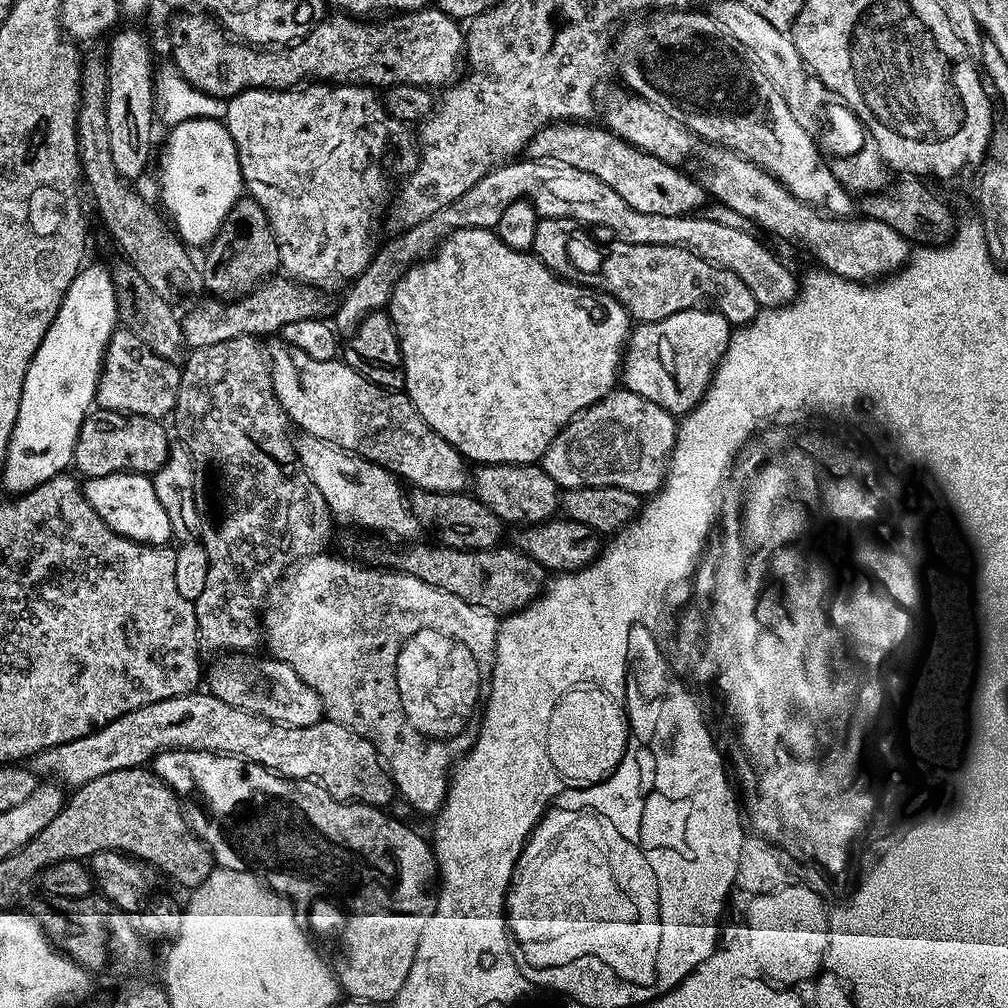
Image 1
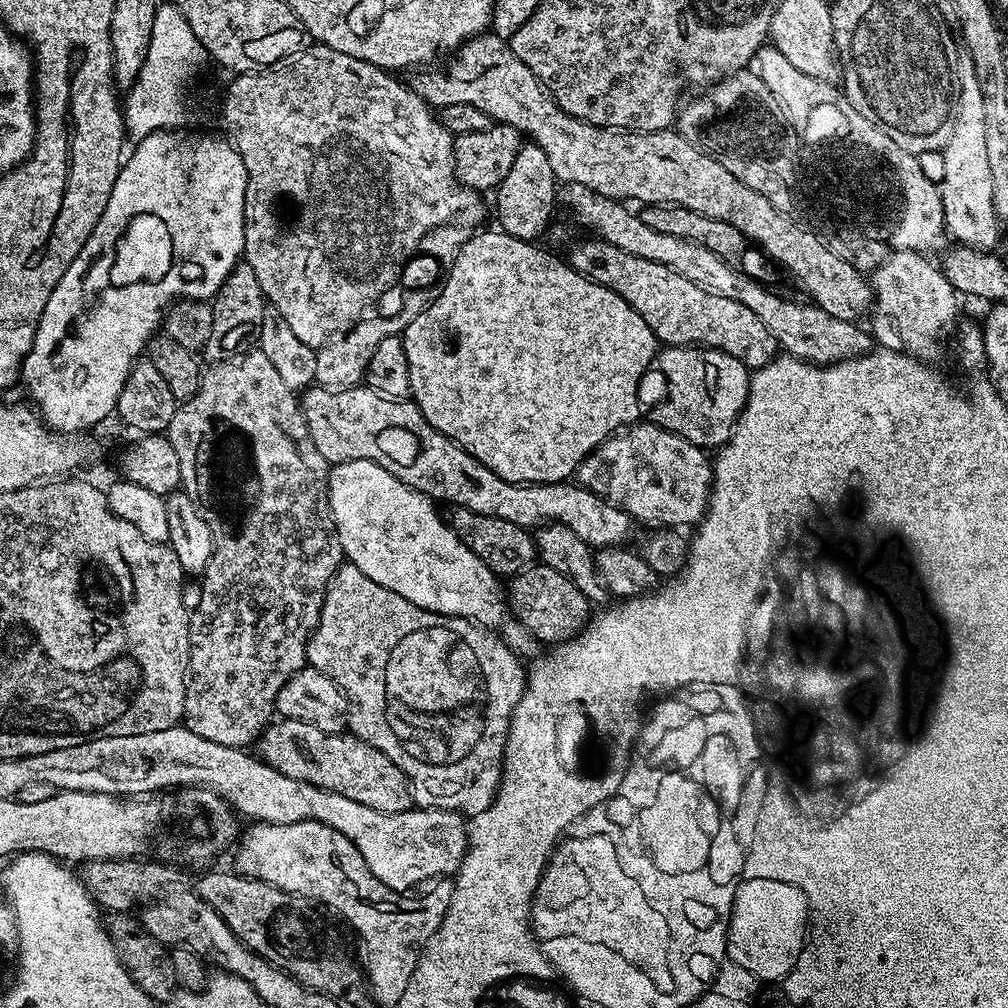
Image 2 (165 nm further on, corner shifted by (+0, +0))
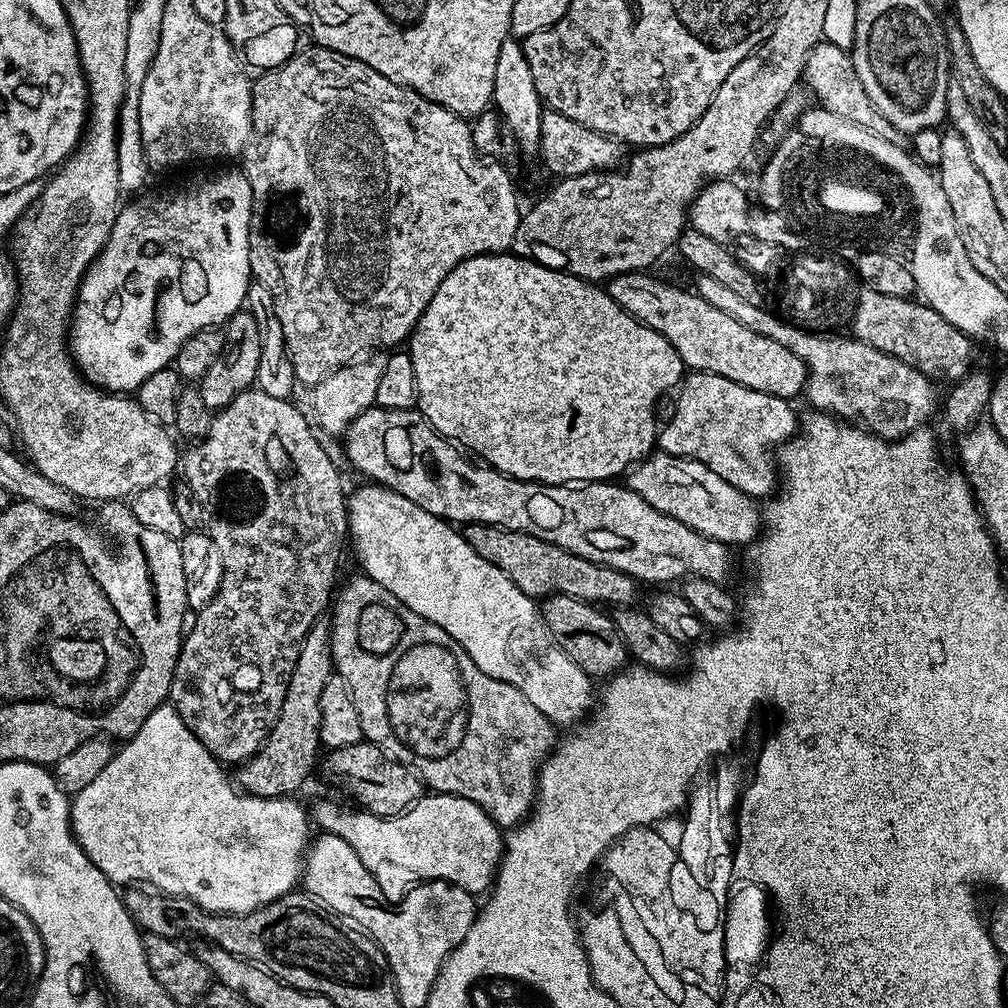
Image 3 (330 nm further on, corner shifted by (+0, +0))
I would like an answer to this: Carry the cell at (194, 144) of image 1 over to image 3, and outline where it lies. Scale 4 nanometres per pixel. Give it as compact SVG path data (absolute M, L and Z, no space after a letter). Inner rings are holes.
M243 171L216 172L205 180L196 180L173 194L172 200L164 196L144 196L137 204L125 203L116 213L116 221L108 235L104 249L96 255L96 260L86 270L76 295L76 306L72 310L72 319L68 329L68 346L72 354L72 363L76 365L81 376L90 384L103 388L105 392L121 394L135 393L136 389L150 378L150 374L158 374L158 370L169 367L175 361L178 350L196 332L203 328L220 326L229 316L245 307L252 267L248 257L248 227L252 217L252 191L247 175Z

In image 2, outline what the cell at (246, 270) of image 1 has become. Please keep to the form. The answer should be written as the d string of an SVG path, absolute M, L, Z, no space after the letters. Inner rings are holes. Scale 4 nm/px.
M247 262L237 263L218 294L211 301L214 326L202 350L202 356L212 364L222 363L240 356L259 341L266 301L258 277Z

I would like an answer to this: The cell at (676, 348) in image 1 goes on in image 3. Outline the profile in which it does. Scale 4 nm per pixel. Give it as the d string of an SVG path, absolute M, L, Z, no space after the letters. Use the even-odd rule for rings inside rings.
M694 371L683 377L675 396L672 421L658 432L659 451L702 462L702 466L714 470L718 478L747 496L768 498L777 491L778 464L774 453L798 431L798 416L796 420L789 401L762 394L762 390L750 390L718 374Z

